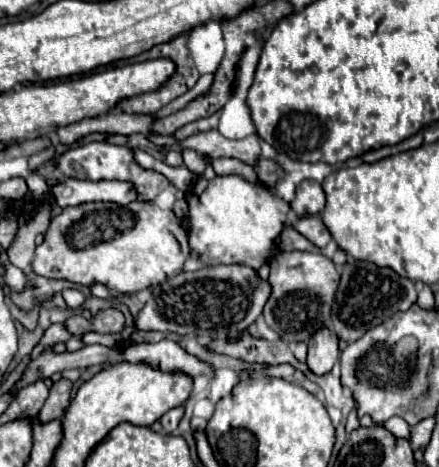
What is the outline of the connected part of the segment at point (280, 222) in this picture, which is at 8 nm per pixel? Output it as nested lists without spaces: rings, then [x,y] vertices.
[[[227,175],[213,181],[201,179],[187,197],[189,201],[189,245],[207,265],[241,263],[255,271],[273,257],[275,243],[289,221],[291,207],[265,189],[245,181],[239,175]]]

